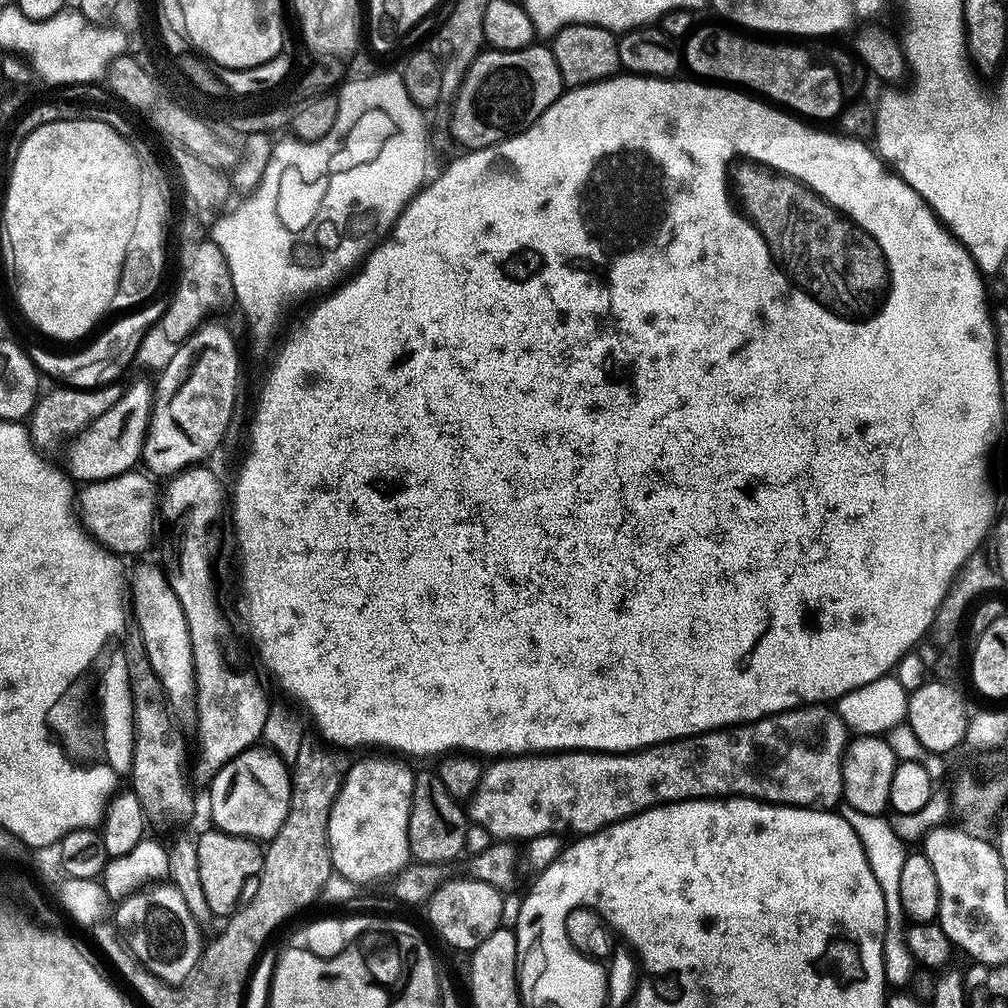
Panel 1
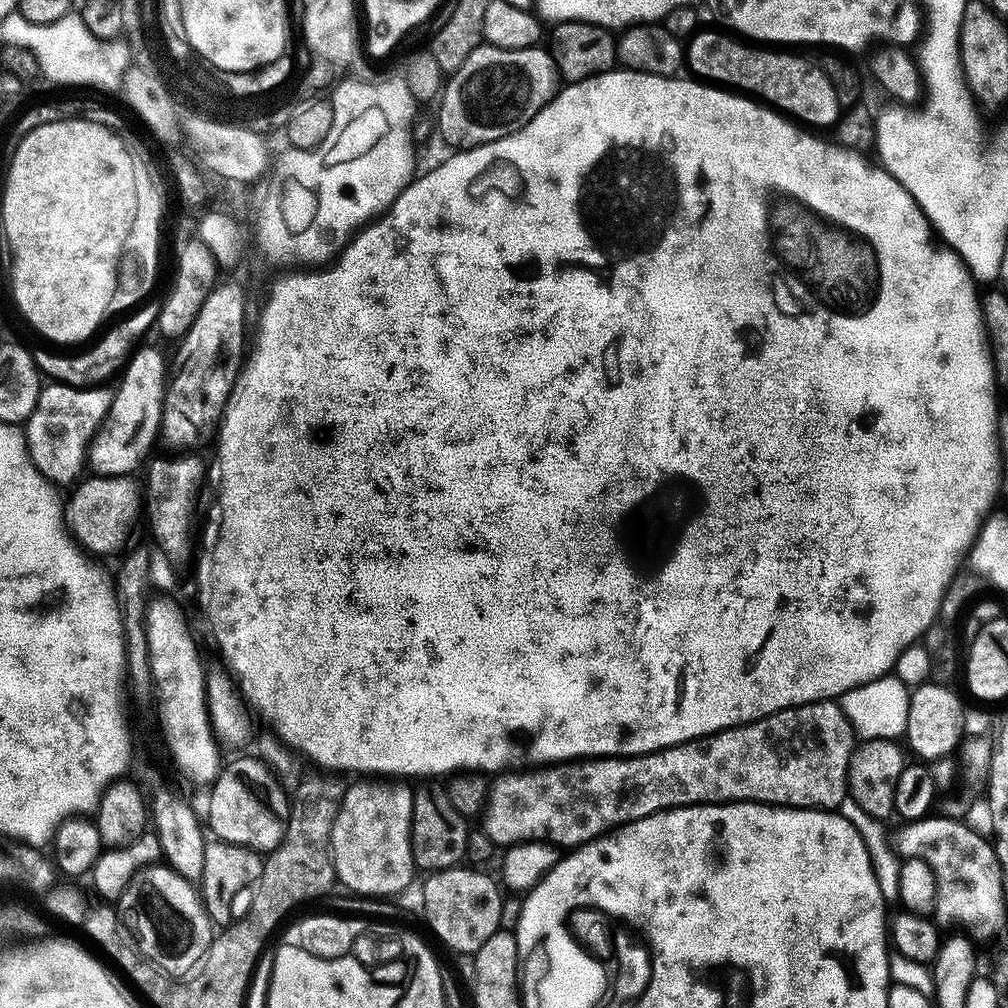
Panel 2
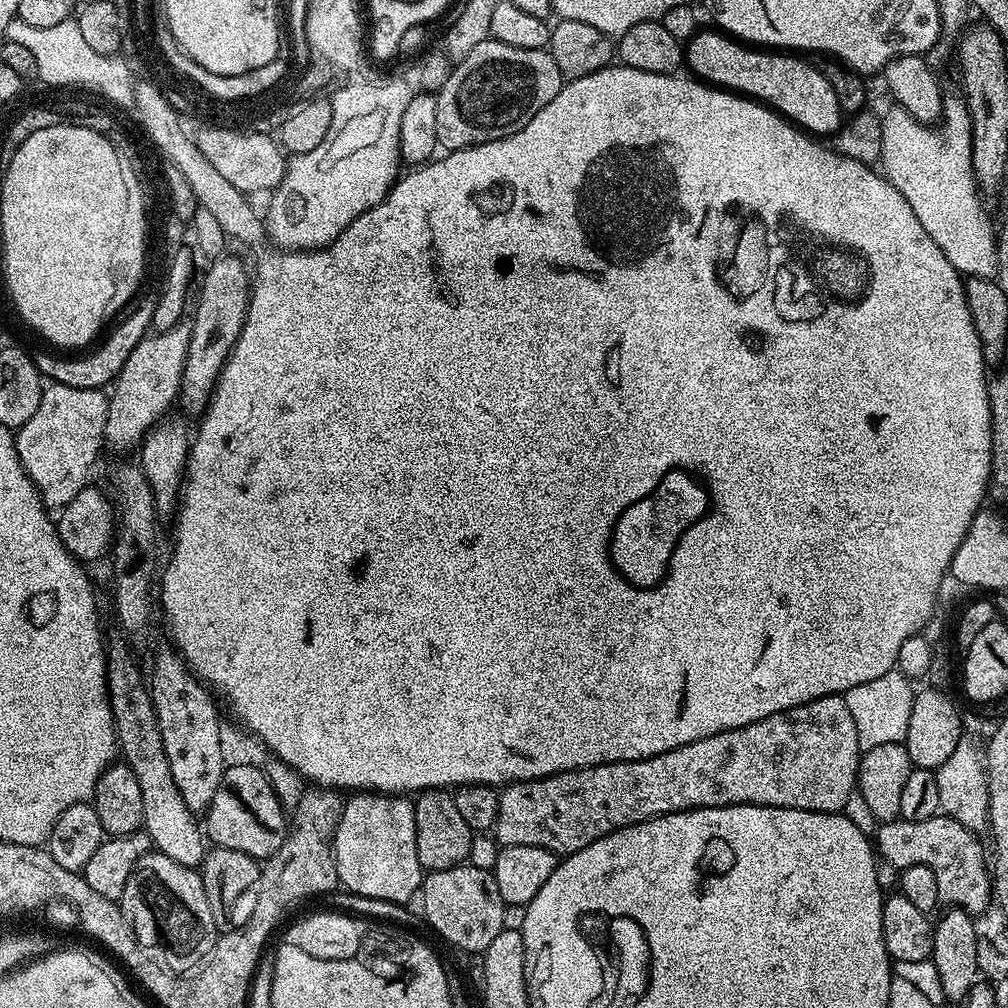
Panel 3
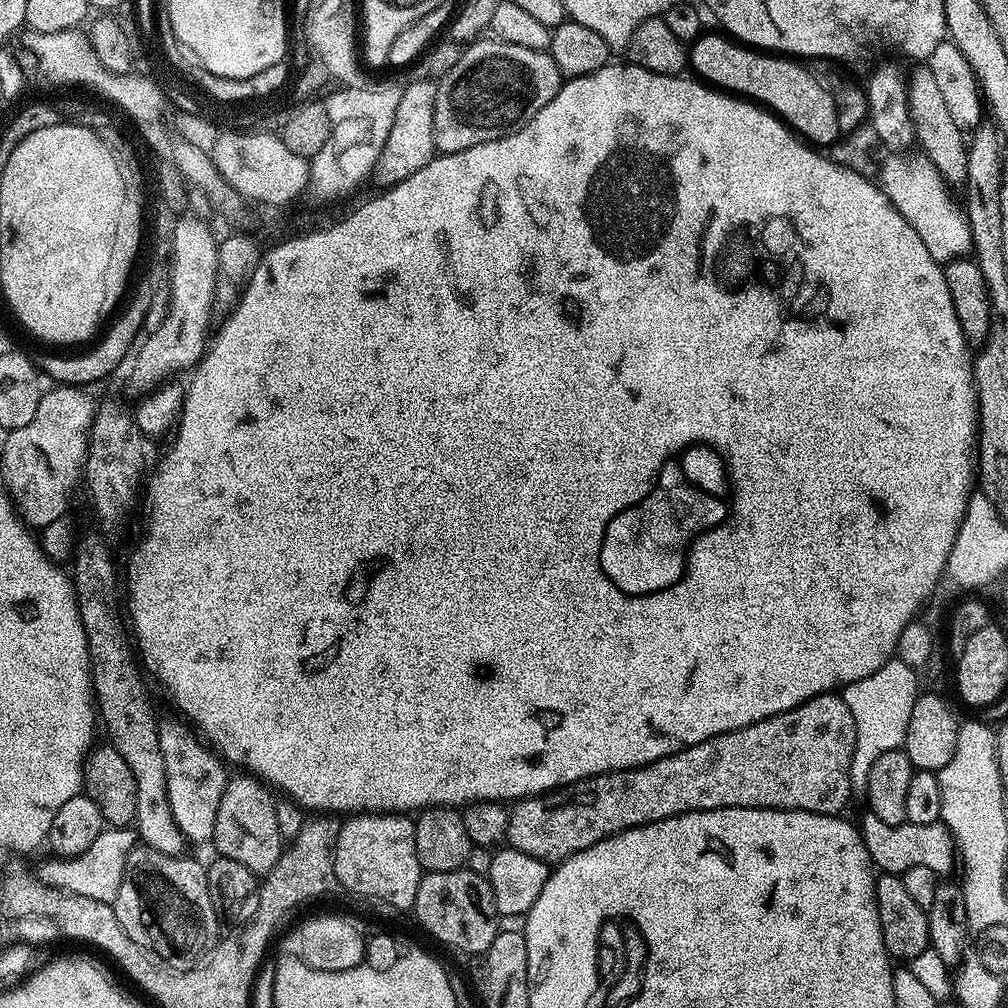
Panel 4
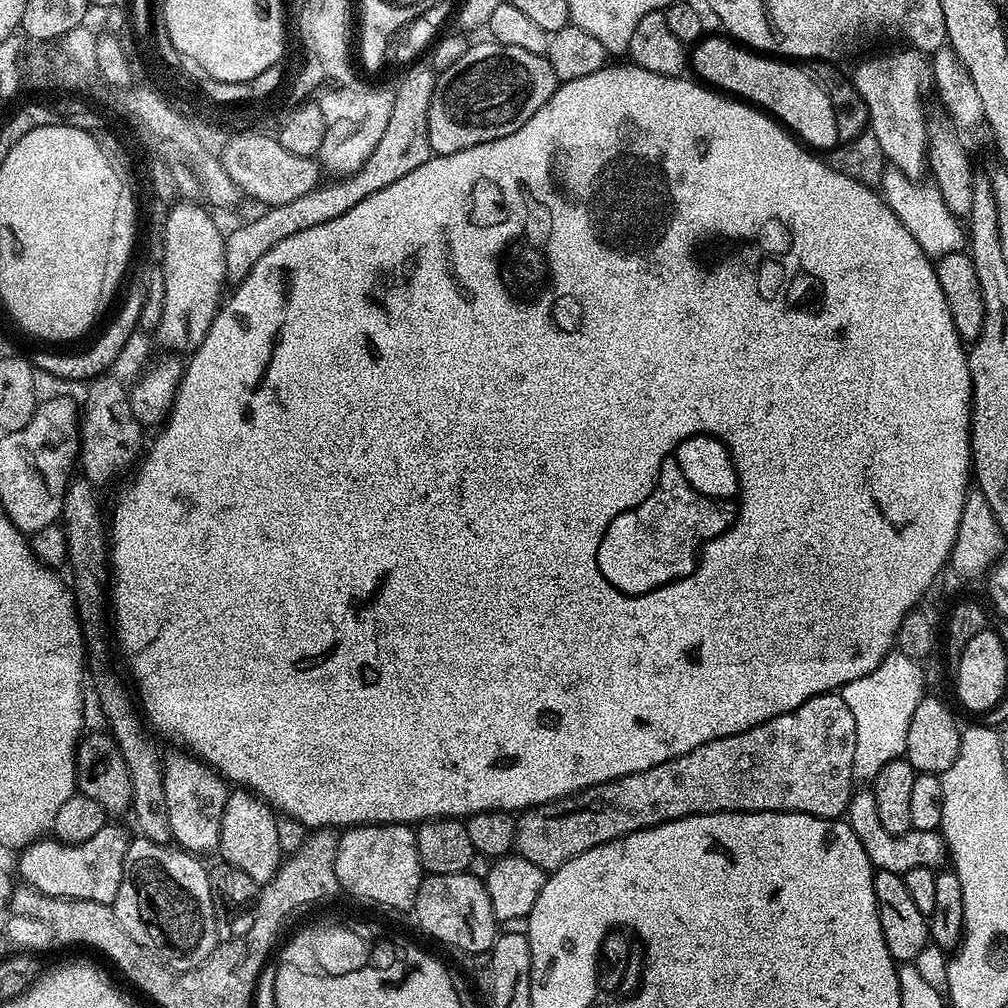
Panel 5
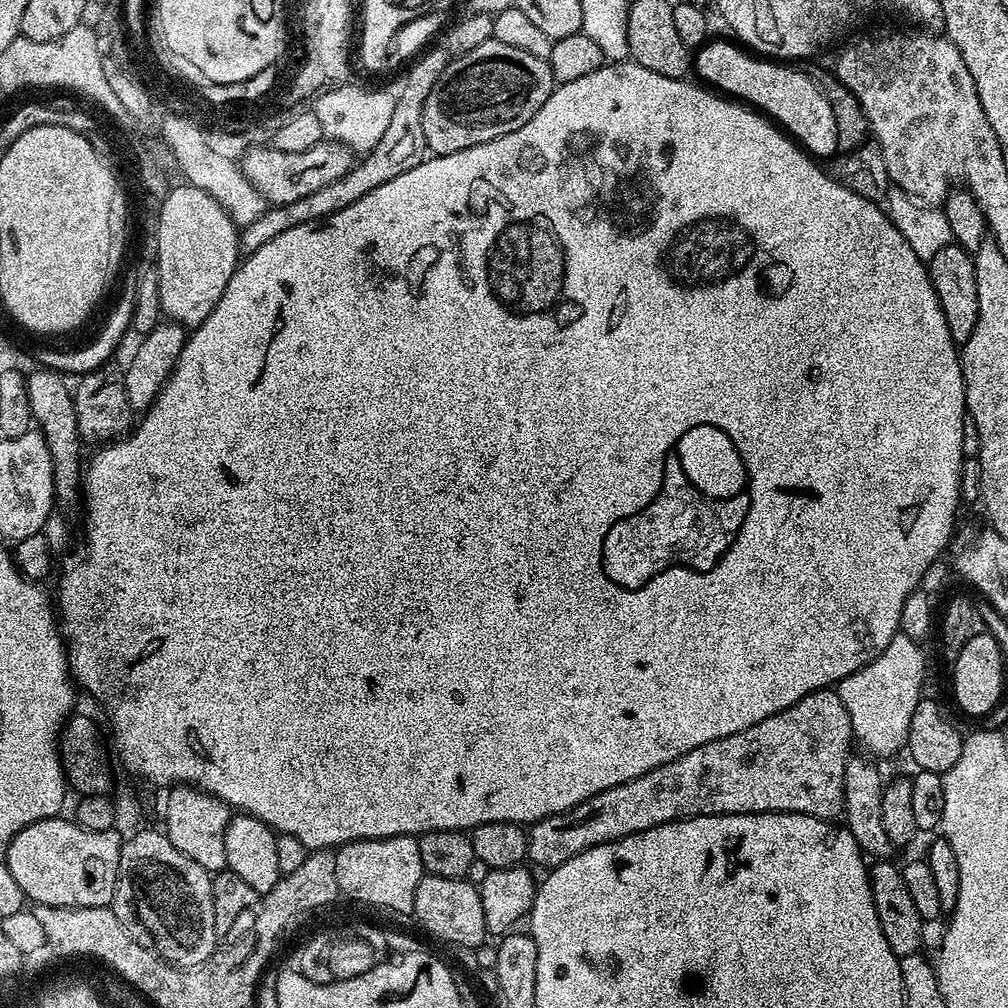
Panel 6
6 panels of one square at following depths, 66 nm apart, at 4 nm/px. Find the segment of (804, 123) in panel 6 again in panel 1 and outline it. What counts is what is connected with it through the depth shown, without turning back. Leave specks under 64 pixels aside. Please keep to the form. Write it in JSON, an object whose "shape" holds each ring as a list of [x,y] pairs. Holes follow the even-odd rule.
{"shape":[[[697,27],[682,44],[682,60],[686,68],[692,71],[689,73],[693,77],[703,78],[708,82],[727,82],[729,85],[739,86],[749,93],[759,94],[773,105],[812,122],[835,121],[839,117],[840,109],[846,103],[846,97],[840,85],[840,76],[831,63],[815,64],[811,54],[804,48],[791,48],[788,44],[767,44],[764,41],[767,39],[764,38],[747,40],[746,37],[739,36],[740,32],[736,30],[727,32],[724,28],[699,28]]]}

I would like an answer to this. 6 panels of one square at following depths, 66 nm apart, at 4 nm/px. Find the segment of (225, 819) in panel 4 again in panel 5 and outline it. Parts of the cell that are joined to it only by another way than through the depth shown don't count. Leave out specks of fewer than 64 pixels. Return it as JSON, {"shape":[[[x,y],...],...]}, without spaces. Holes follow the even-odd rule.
{"shape":[[[236,790],[229,795],[226,808],[222,810],[220,847],[218,856],[230,866],[238,866],[258,886],[266,885],[280,869],[282,853],[278,846],[277,813],[254,792]]]}

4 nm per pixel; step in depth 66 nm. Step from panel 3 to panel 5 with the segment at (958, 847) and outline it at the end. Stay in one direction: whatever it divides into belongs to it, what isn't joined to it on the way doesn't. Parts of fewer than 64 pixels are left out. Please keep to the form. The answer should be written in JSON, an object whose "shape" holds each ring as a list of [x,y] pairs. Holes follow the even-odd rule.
{"shape":[[[860,786],[853,791],[848,803],[846,823],[852,827],[854,834],[858,834],[858,842],[862,842],[862,850],[866,850],[866,858],[870,858],[873,869],[886,872],[897,871],[903,874],[909,868],[917,866],[935,869],[940,866],[936,864],[946,860],[946,845],[939,831],[917,832],[913,830],[906,834],[890,834],[890,830],[886,830],[886,826],[882,826],[882,821],[878,819],[878,810],[871,787]]]}

